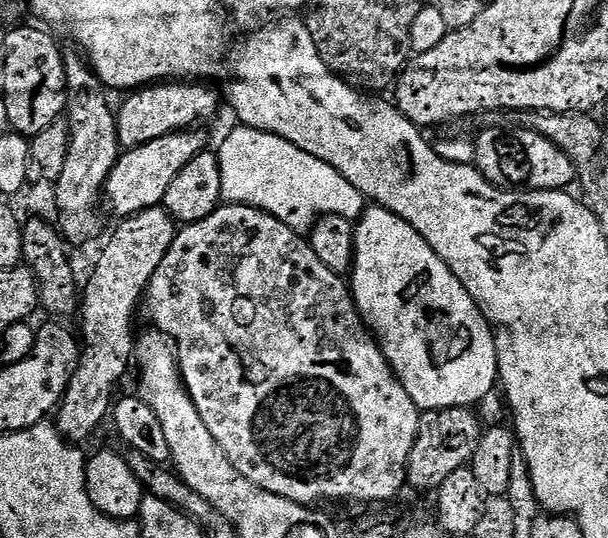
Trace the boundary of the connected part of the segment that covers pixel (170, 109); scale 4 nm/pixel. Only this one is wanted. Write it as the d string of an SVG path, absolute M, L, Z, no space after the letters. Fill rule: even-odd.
M158 83L142 87L130 92L116 110L117 139L122 150L138 149L143 143L151 143L151 139L159 139L168 133L179 133L186 129L200 126L200 121L209 121L217 113L217 97L208 89L205 83Z

